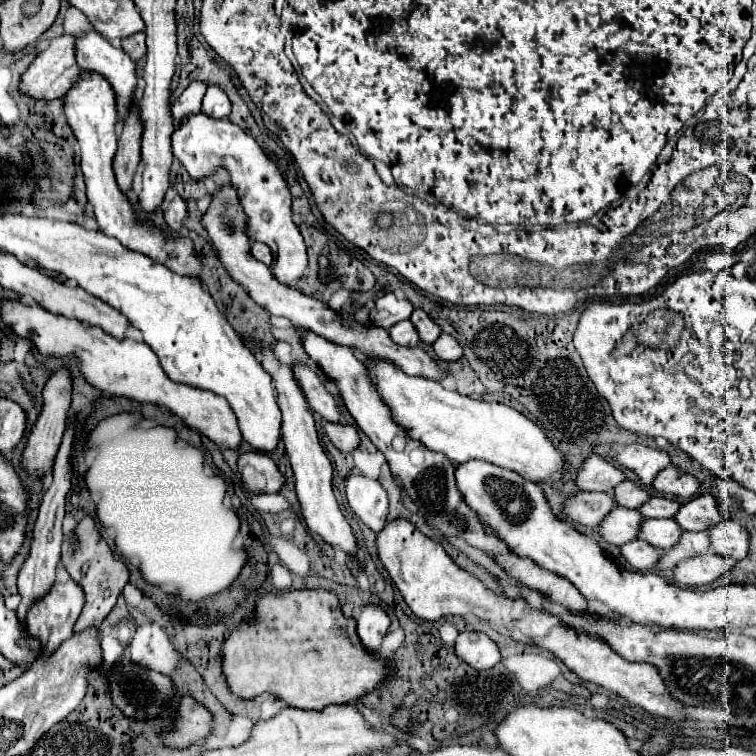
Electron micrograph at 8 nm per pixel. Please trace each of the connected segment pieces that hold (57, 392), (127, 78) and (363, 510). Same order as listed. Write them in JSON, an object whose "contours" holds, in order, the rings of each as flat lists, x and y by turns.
{"contours":[[[62,367,56,373,52,373,44,385,44,407,42,407,42,413,28,437,28,447,24,449,24,463,26,463,26,469,30,475,42,477,48,471,50,461,56,455,58,445,64,435,64,429,66,429,70,399,72,399,72,373,68,367]],[[96,31,82,33,78,37,78,43,76,43,76,61,78,61,78,65,80,65,82,71,100,73,112,85,112,89,116,93,118,123,122,123,128,117,128,113,132,111,132,103,134,103,134,97,136,97,136,91,138,91,138,79,140,79,140,75,136,73,136,63,120,47,114,47,110,41,106,41]],[[348,475,346,477,346,497,352,511,372,529,380,531,384,527,388,515,388,497,384,487,370,477,364,475]]]}

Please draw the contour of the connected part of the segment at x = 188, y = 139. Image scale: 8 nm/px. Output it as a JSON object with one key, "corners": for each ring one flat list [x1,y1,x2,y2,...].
{"corners":[[200,111,196,113,196,117,184,121,180,129,174,129,172,153,194,179,204,179,214,175,218,167,230,171,232,185,238,187,240,203,248,213,248,237,262,241,272,249,274,263,270,269,274,277,282,285,294,285,304,275,308,263,306,245,302,241,296,223,292,221,290,191,286,187,286,181,278,171,278,167,274,165,274,161,270,161,264,155,260,145,250,135,246,135,238,125,232,125,228,119,218,121]]}

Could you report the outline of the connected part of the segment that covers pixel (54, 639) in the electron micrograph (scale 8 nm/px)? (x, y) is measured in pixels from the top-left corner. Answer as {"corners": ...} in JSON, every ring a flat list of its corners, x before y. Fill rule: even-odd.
{"corners":[[68,579,64,583,56,581,52,585,52,589,48,591,48,595,32,605,32,609,28,611,28,617,26,617,26,633,40,641,42,657,50,657,54,653,54,649,60,647,62,641,66,641,68,637,74,635,74,625,80,617,82,607,84,607,84,593,82,593,80,585,72,579]]}

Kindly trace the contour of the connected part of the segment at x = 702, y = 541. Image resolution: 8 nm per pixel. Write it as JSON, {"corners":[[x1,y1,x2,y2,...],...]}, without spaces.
{"corners":[[708,529,700,531,700,533,684,533,682,539,664,553,664,557,658,561,658,569,660,571,670,571,676,565,680,565,680,561,686,561,688,557,696,557,700,553,710,553,712,545,708,545]]}

